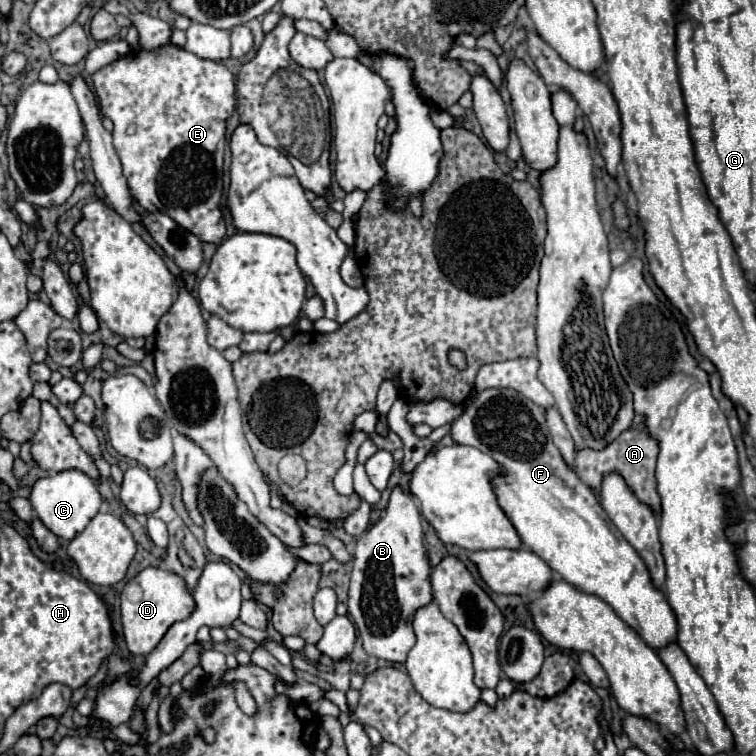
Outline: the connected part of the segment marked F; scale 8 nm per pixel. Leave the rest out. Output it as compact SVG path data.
M485 389L477 395L475 403L471 403L463 411L463 415L451 423L449 435L457 445L471 445L491 455L499 463L499 475L493 477L493 491L497 495L499 507L513 523L521 537L521 543L529 551L539 555L555 573L559 573L567 583L571 583L579 591L593 593L601 597L605 603L609 603L615 609L615 613L629 627L633 627L649 647L661 649L667 643L675 641L677 621L675 613L667 603L667 597L663 595L663 591L653 587L651 575L643 559L623 539L623 535L619 535L619 529L611 523L611 519L607 519L607 513L603 511L603 507L599 507L597 495L563 461L545 425L543 407L535 405L531 399L513 389Z

